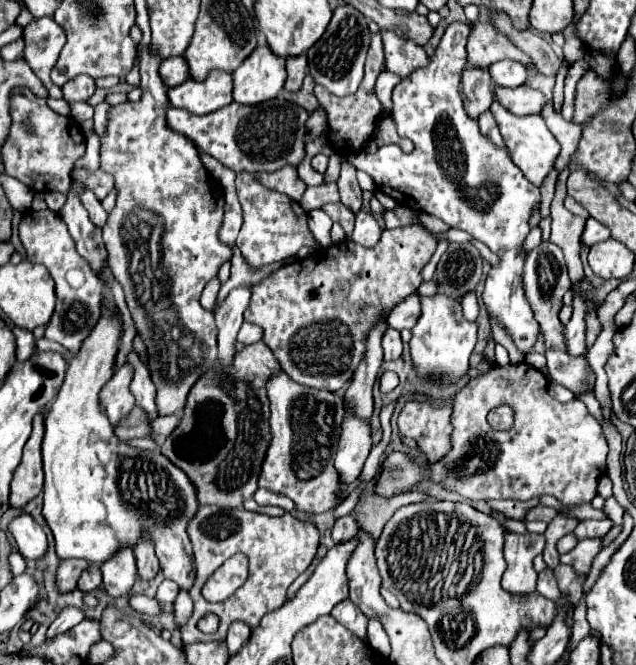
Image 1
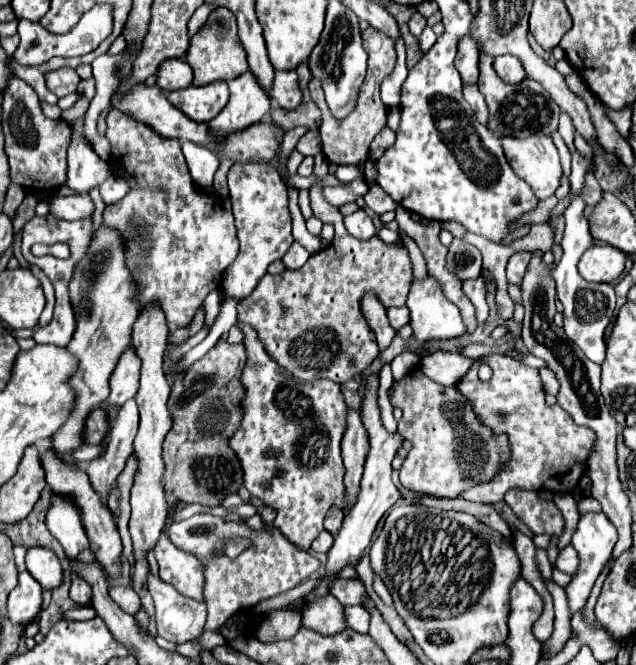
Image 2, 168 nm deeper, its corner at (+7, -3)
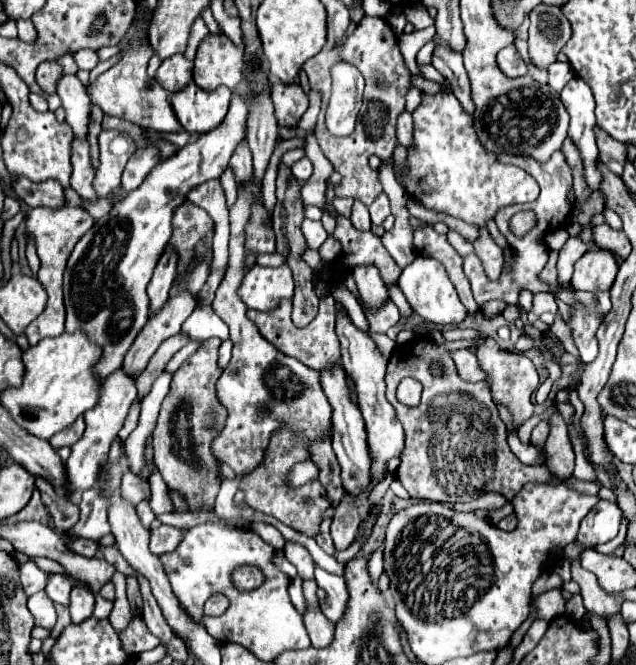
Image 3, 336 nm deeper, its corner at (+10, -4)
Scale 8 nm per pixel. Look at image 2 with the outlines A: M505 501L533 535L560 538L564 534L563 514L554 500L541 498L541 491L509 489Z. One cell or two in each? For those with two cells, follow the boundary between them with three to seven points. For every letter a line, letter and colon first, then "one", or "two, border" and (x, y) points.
A: one

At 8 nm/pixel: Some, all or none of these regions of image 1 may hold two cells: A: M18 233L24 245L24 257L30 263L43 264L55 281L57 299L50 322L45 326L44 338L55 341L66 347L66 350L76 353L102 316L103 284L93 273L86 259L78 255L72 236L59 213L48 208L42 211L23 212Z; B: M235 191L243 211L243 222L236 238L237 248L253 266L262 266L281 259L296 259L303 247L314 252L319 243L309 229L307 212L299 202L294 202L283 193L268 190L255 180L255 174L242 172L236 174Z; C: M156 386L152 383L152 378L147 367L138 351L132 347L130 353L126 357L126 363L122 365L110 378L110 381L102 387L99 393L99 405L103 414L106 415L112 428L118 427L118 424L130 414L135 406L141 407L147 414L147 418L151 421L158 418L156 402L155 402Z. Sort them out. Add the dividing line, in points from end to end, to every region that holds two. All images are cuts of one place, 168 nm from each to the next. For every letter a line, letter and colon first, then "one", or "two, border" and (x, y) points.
A: one
B: one
C: two, border (125, 364), (127, 363), (132, 368), (132, 377), (128, 386), (136, 405)

